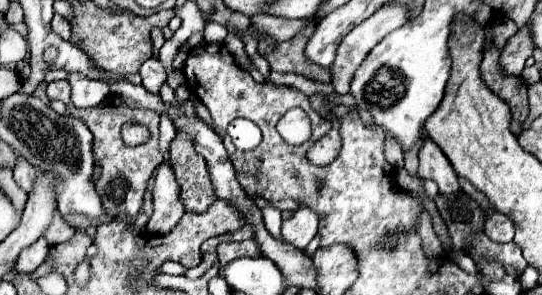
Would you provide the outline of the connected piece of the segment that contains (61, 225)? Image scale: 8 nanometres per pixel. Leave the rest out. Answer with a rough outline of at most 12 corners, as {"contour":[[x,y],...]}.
{"contour":[[60,213],[44,231],[50,245],[68,241],[76,229],[64,223]]}

